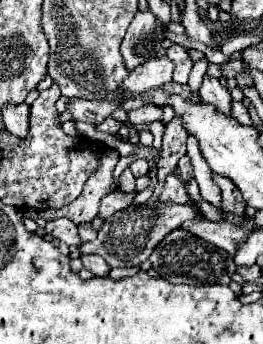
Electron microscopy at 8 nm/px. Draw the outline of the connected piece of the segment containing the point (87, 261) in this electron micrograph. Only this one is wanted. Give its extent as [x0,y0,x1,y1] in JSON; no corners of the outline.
[81,254,109,276]

